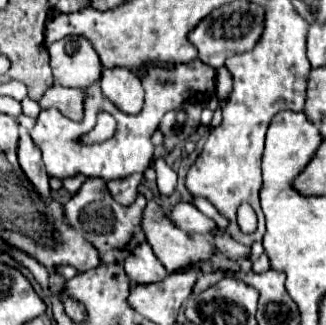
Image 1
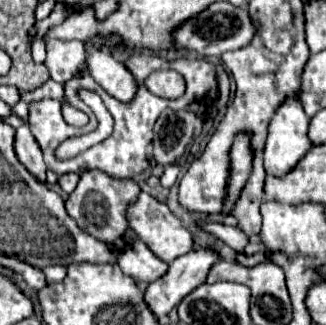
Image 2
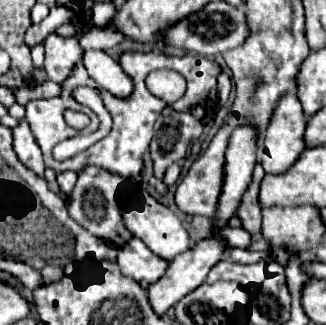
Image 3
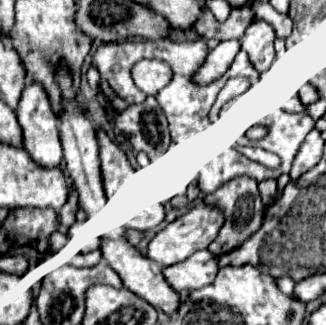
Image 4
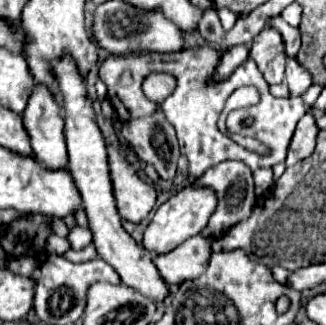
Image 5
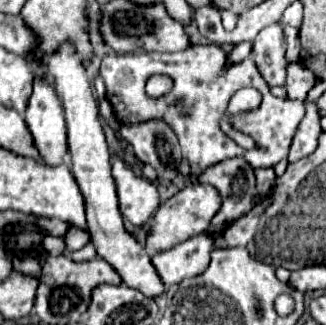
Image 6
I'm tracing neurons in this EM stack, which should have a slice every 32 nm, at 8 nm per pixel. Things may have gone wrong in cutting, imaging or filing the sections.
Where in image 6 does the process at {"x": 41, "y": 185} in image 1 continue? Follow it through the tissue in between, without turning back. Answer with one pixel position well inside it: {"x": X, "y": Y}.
{"x": 305, "y": 140}

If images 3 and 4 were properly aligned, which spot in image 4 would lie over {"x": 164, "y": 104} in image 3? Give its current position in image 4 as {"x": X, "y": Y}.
{"x": 154, "y": 95}

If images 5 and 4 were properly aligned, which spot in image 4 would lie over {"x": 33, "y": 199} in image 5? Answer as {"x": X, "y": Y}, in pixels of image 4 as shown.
{"x": 31, "y": 197}

